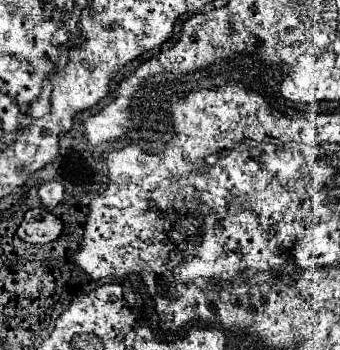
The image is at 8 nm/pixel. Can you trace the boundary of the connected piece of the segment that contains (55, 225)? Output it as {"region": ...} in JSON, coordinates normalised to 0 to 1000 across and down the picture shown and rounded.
{"region":[[[91,594],[74,606],[68,634],[50,651],[50,674],[91,697],[156,691],[185,657],[185,634],[132,594]]]}

